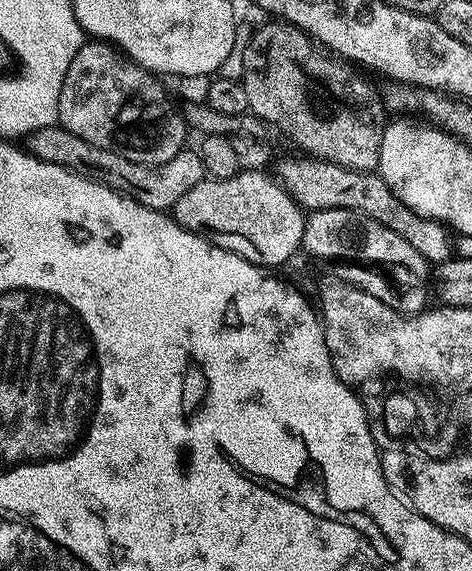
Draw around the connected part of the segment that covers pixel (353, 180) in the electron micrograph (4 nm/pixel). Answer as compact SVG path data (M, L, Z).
M307 155L299 156L301 157L279 162L275 173L302 209L350 209L383 223L383 227L391 227L395 235L411 243L411 247L415 247L415 251L419 251L419 255L423 255L423 259L430 263L447 261L454 256L455 237L449 226L419 215L411 207L407 207L407 203L403 203L403 199L399 199L399 195L395 195L395 191L387 187L380 173L364 173L330 161L312 159Z

